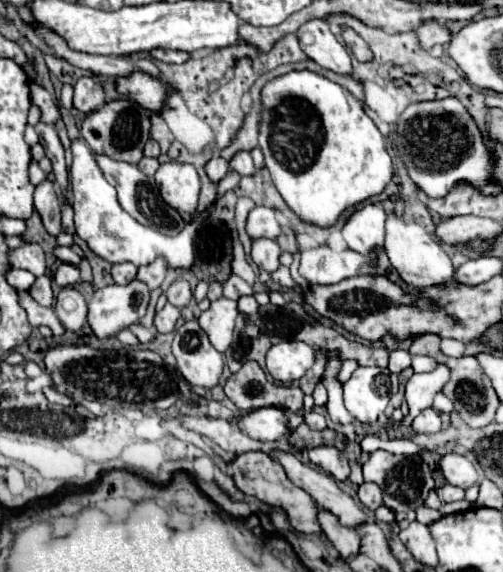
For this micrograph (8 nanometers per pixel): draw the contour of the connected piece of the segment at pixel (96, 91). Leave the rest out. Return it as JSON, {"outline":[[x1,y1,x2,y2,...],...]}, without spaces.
{"outline":[[80,77,74,85,74,107,78,111,90,113,104,103,104,89,92,77]]}

